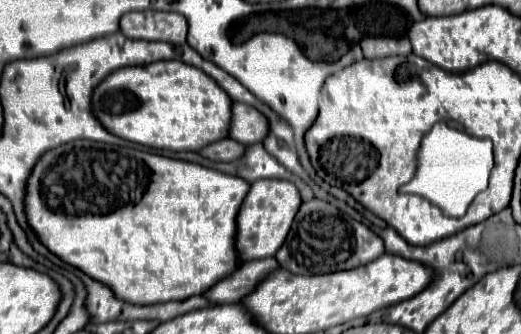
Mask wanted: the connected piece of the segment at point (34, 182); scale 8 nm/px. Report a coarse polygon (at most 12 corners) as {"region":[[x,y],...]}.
{"region":[[81,139],[23,203],[53,255],[151,305],[241,265],[249,185]]}

